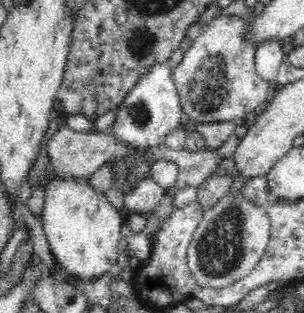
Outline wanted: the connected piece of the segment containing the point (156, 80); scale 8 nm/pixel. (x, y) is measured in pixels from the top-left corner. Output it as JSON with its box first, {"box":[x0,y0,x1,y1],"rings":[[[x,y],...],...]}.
{"box":[109,62,182,152],"rings":[[[157,62],[149,68],[149,72],[131,88],[124,102],[117,109],[117,117],[109,132],[139,152],[145,152],[148,146],[157,146],[164,142],[165,136],[173,132],[181,124],[182,105],[177,92],[173,68],[167,62]]]}

